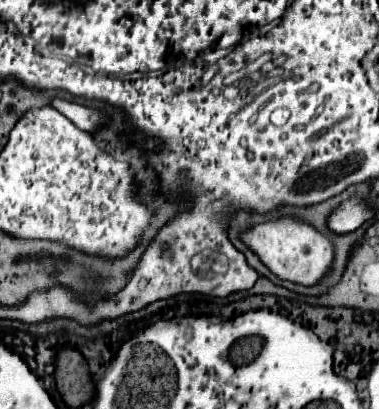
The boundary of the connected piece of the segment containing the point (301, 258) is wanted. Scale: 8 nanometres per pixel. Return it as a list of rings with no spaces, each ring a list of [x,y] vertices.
[[[289,216],[289,218],[269,218],[263,224],[257,224],[245,230],[241,242],[259,256],[259,260],[281,280],[289,280],[301,286],[315,286],[325,278],[335,260],[335,244],[329,236],[313,228],[311,224]]]

